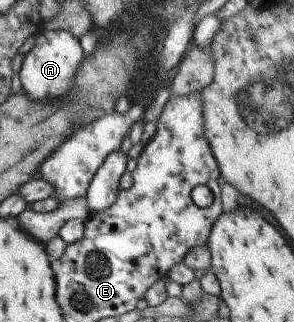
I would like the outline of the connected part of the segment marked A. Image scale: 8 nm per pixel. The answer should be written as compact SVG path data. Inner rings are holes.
M67 29L40 31L34 39L32 48L25 54L19 70L22 93L41 104L61 100L54 97L64 95L70 89L72 75L80 61L82 61L82 49L78 39L70 31ZM46 97L52 97L52 99L46 99Z

